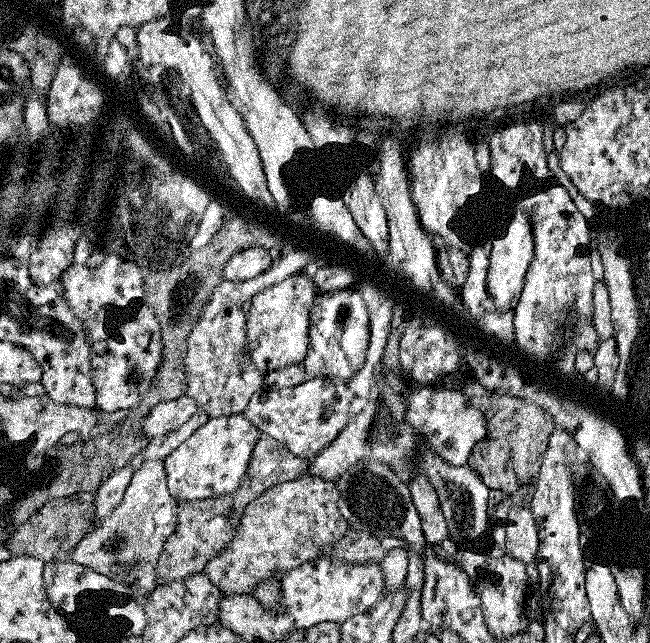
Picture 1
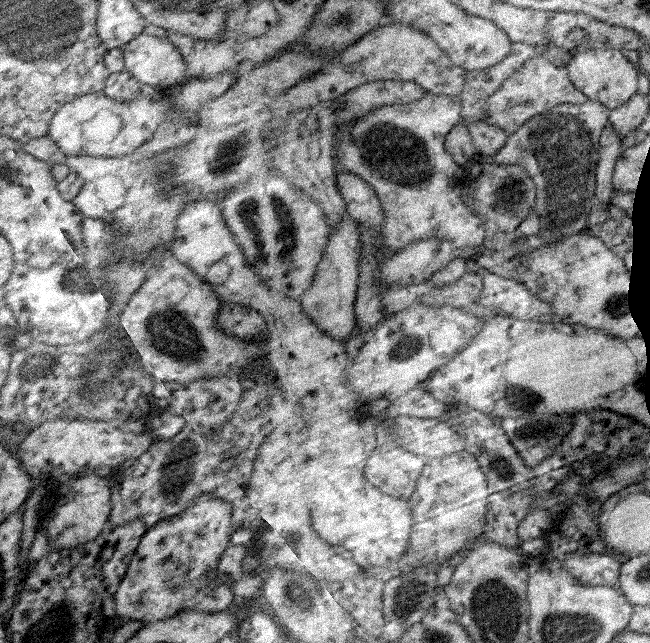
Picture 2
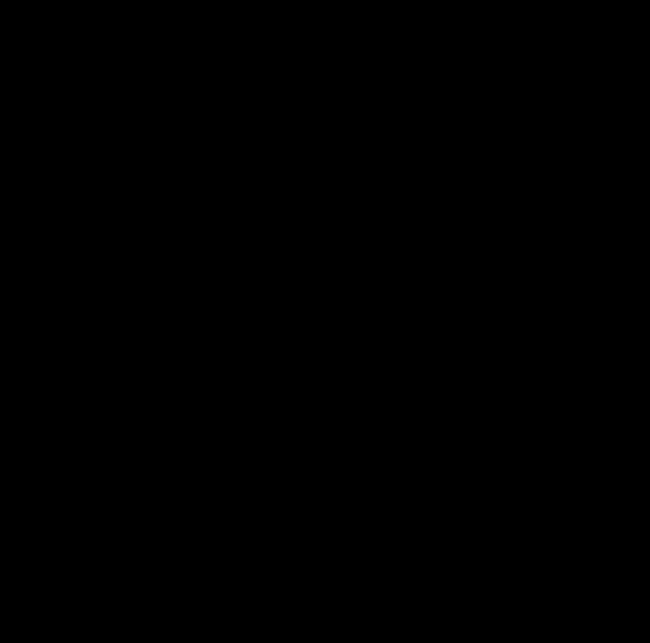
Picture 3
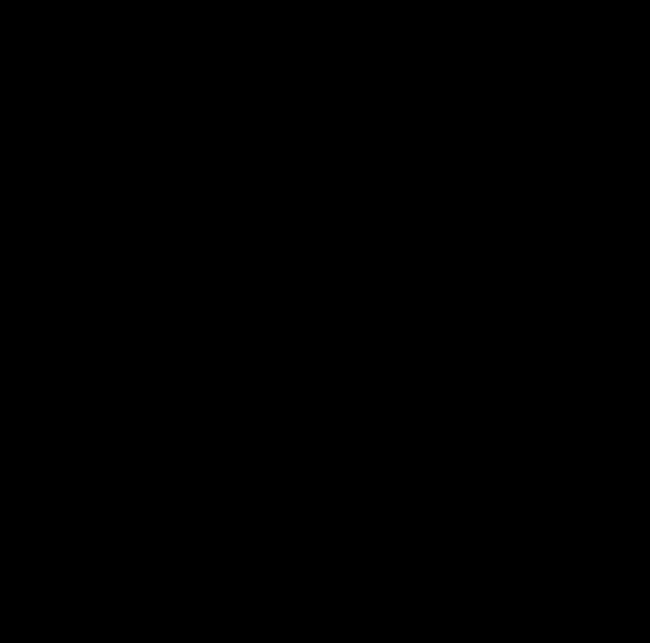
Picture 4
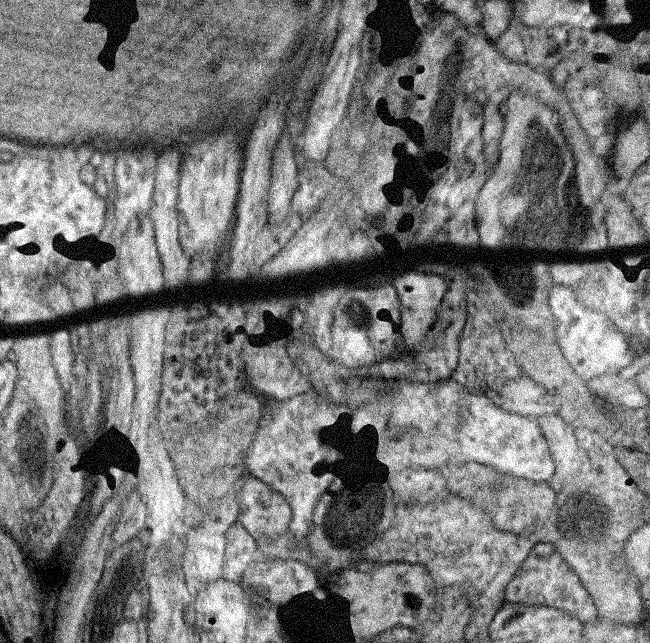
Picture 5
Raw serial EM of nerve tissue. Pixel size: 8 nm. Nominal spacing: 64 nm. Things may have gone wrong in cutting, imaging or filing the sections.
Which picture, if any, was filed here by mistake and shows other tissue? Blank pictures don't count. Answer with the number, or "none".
2

